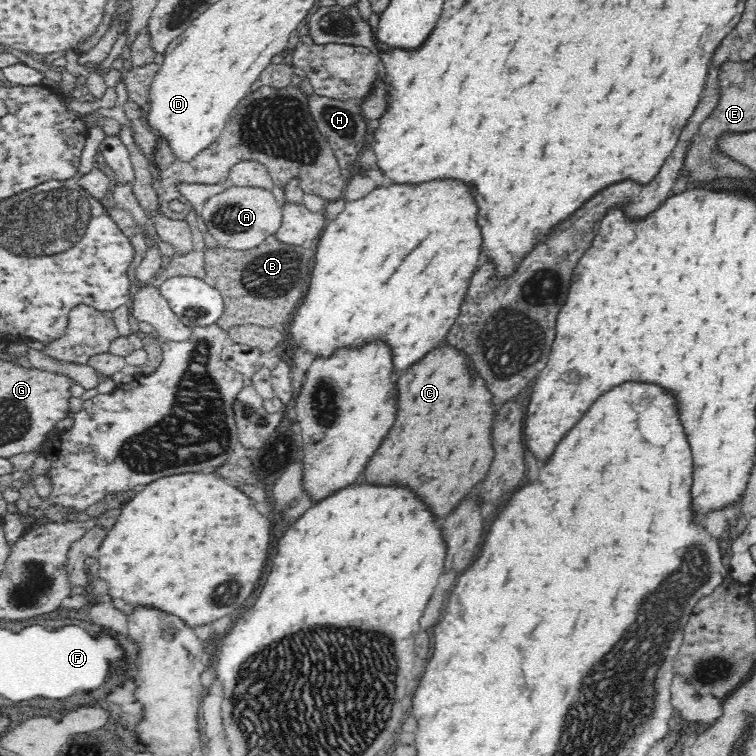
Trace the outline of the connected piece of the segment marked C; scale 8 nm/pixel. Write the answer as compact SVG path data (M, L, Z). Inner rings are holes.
M442 348L426 356L422 364L414 364L406 376L400 376L396 400L396 426L390 428L386 440L368 462L368 468L364 470L364 482L376 486L402 486L414 492L428 506L428 512L434 518L444 520L488 474L490 462L494 458L494 450L490 448L490 422L494 420L490 394L486 392L482 380L472 376L466 358L460 352ZM424 418L446 418L446 426L418 426L424 424Z

